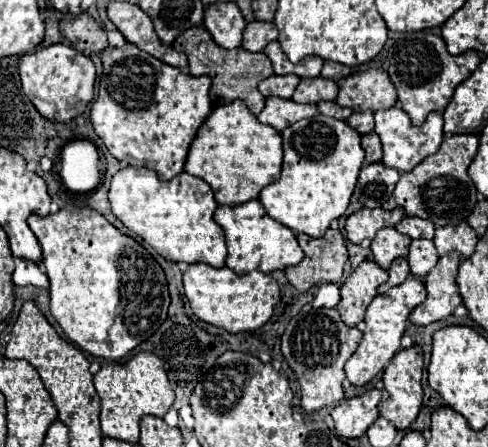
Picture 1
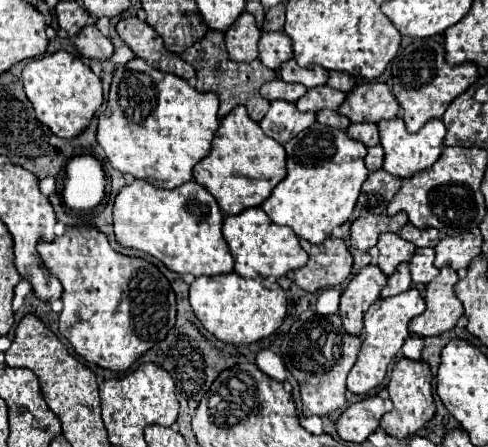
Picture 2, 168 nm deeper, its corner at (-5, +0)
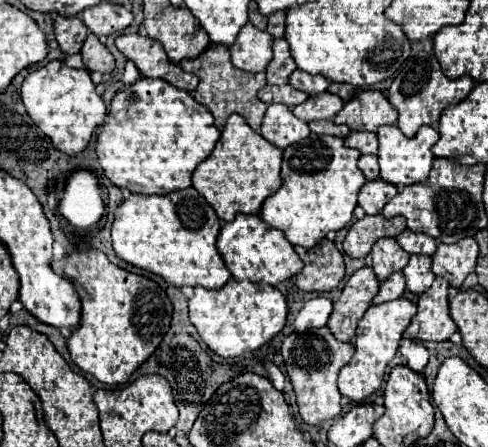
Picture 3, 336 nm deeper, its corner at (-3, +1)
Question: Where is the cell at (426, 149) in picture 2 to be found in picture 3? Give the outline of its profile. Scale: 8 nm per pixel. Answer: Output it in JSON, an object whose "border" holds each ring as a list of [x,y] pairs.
{"border":[[[382,125],[378,129],[378,159],[380,159],[380,179],[394,183],[394,185],[410,185],[410,183],[420,183],[428,179],[428,173],[432,169],[432,145],[438,141],[438,131],[430,125],[422,125],[416,137],[408,139],[404,133],[400,133],[398,125]]]}

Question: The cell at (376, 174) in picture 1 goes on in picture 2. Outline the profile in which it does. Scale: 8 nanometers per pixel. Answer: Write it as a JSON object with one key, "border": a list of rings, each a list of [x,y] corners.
{"border":[[[376,170],[372,174],[368,174],[362,192],[360,192],[360,206],[366,208],[368,212],[374,214],[384,214],[390,200],[394,198],[394,194],[398,192],[398,188],[402,186],[402,180],[396,176],[390,176],[384,170]]]}

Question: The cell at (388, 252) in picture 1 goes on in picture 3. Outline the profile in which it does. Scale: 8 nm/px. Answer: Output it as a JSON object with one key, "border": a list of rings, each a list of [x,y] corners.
{"border":[[[382,237],[372,247],[372,269],[378,281],[384,281],[390,273],[402,271],[408,265],[410,255],[392,237]]]}

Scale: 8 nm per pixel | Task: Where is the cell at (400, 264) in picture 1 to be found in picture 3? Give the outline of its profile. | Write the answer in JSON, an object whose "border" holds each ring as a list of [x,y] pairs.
{"border":[[[396,271],[380,285],[380,291],[374,297],[374,303],[384,303],[384,301],[390,301],[390,299],[398,299],[404,293],[404,289],[406,289],[404,275],[402,275],[402,271]]]}

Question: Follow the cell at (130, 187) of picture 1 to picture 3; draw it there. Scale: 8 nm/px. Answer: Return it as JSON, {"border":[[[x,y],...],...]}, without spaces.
{"border":[[[194,187],[168,195],[132,193],[114,211],[112,245],[122,261],[152,271],[170,285],[220,289],[230,279],[230,271],[216,249],[218,233],[218,215]]]}

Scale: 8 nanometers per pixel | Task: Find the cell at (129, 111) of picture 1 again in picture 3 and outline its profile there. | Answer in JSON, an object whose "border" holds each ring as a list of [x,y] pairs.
{"border":[[[140,77],[132,85],[124,85],[110,101],[106,123],[96,137],[96,155],[106,177],[118,185],[128,187],[132,193],[142,195],[166,195],[176,189],[190,187],[190,177],[198,163],[202,163],[220,139],[220,131],[214,125],[212,113],[200,105],[190,93],[176,89],[168,81]]]}

